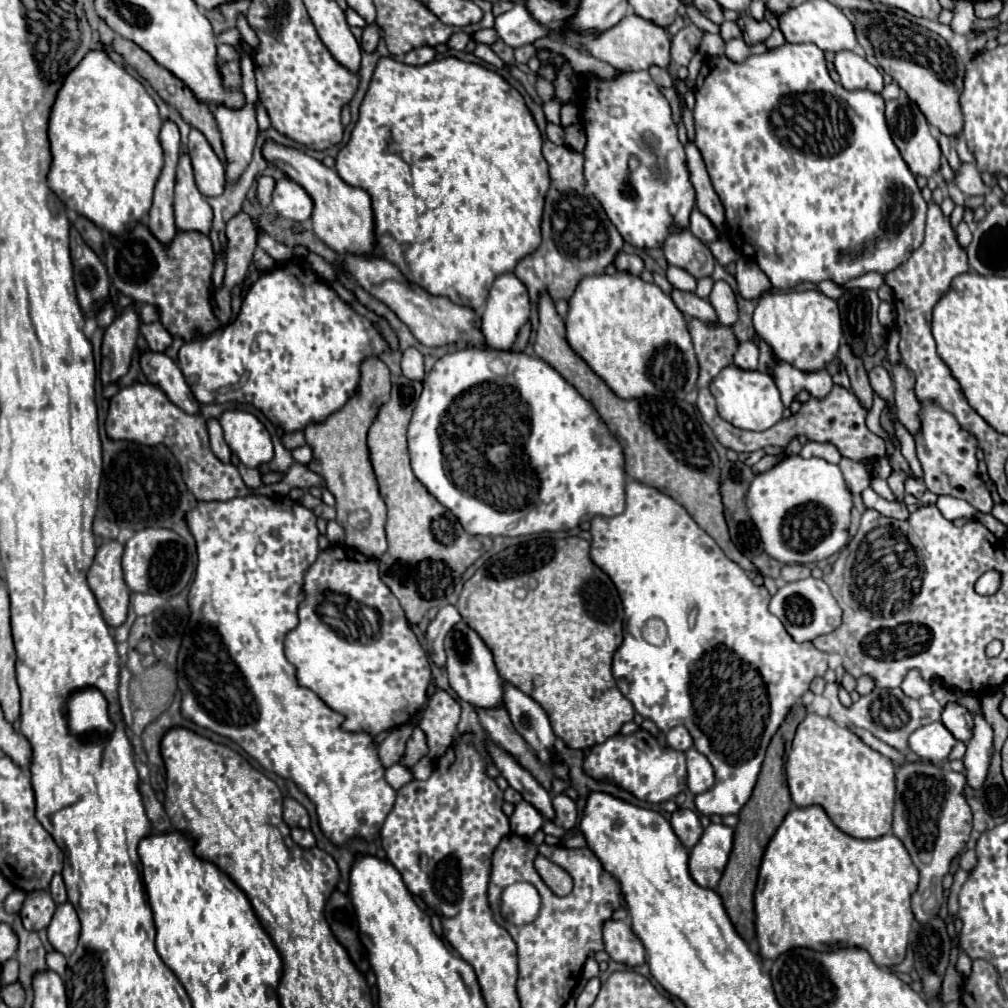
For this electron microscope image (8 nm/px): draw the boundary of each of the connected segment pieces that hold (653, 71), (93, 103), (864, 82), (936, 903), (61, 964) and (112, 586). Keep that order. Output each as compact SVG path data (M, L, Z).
M650 66L648 72L650 72L652 80L654 80L658 86L662 86L662 88L672 88L672 80L670 80L670 76L668 76L668 72L666 72L664 68L660 68L660 66Z
M92 50L84 56L84 60L66 76L58 98L54 102L52 114L50 114L50 150L52 150L52 166L48 172L48 186L54 190L54 194L58 194L58 198L62 198L62 202L66 204L66 208L74 210L76 214L88 218L90 222L94 222L98 228L106 230L108 234L122 234L122 230L130 230L130 226L134 226L134 222L140 222L150 206L152 206L152 194L154 194L154 184L162 172L164 166L164 158L162 158L162 146L160 146L160 128L162 128L162 120L158 114L158 106L156 102L150 98L150 94L144 90L144 86L132 78L122 66L118 66L116 62L112 62L102 50Z
M840 50L834 56L834 66L840 74L840 84L846 90L870 90L880 94L884 88L882 74L864 56L850 50Z
M908 762L896 768L896 806L892 832L902 840L920 872L918 888L912 894L912 912L920 924L930 922L938 914L944 900L942 878L950 870L952 858L966 848L970 838L972 812L964 798L964 786L964 774L938 768L930 762Z
M52 950L46 954L46 966L52 972L64 972L66 970L66 958L62 954L58 954L56 950Z
M118 540L104 542L94 558L92 572L88 572L88 586L96 596L108 626L116 628L126 620L130 590L122 574L122 550Z

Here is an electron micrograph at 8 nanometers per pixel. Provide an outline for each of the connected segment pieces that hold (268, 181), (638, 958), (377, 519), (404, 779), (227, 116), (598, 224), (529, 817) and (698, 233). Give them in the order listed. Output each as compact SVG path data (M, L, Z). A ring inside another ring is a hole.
M260 176L260 178L258 178L254 200L258 200L260 208L266 208L266 206L272 202L272 200L270 200L272 188L274 188L274 178L270 178L270 176Z
M606 920L602 924L604 950L614 962L624 962L628 966L638 966L646 962L646 950L642 942L634 936L630 924L622 920Z
M368 358L362 364L362 380L358 392L346 402L344 408L334 412L322 424L310 424L306 432L306 444L312 448L310 470L320 474L326 488L336 498L336 520L344 528L344 544L360 550L370 558L380 558L386 552L386 504L380 498L374 470L368 456L366 434L372 426L378 408L390 398L390 370L380 358ZM356 522L366 522L364 528L356 528Z
M400 762L398 764L392 764L388 770L386 770L386 780L388 784L394 788L394 790L400 790L404 784L408 784L412 780L412 772L406 770L406 766L402 766Z
M240 54L242 60L242 92L246 96L246 106L238 108L238 110L230 110L230 108L214 108L212 106L212 116L218 124L220 136L222 136L222 144L224 144L224 156L226 156L226 178L236 184L240 180L240 176L244 174L244 170L248 168L248 164L252 162L252 152L256 146L256 136L258 136L258 124L256 124L256 102L258 102L258 90L256 90L256 80L254 80L254 64L252 58L246 54Z
M544 140L542 154L550 166L550 190L544 202L542 216L542 244L538 250L522 258L514 268L514 274L526 282L530 300L538 300L538 292L548 290L554 302L570 298L584 276L598 276L622 250L622 236L610 222L600 202L586 190L584 180L584 156L568 146L552 144Z
M518 802L512 816L510 816L510 826L512 832L522 836L522 838L532 838L534 832L538 832L544 824L544 816L528 802Z
M694 208L692 210L692 214L690 214L690 232L696 236L696 238L700 238L702 242L706 242L706 244L710 244L710 242L714 242L716 238L718 238L718 232L716 232L716 228L712 226L712 222L698 210L698 208Z

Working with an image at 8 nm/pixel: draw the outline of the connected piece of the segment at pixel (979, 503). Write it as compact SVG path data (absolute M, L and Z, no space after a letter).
M930 400L920 402L920 430L914 434L914 442L916 442L916 456L924 472L922 484L930 492L938 496L948 494L954 498L962 498L980 512L992 510L994 502L990 498L990 492L976 472L978 440L968 430L962 430L962 426L958 426L958 420L950 412L942 410L936 402Z

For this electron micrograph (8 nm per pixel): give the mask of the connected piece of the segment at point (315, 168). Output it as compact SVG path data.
M266 138L262 144L262 156L270 166L278 168L286 178L300 184L306 190L306 194L312 198L314 202L312 230L328 248L336 250L338 254L346 254L346 252L372 254L372 248L376 246L374 244L374 216L372 216L370 196L366 194L366 190L348 186L346 182L342 182L336 170L326 168L316 158L296 148L278 144L270 138Z

